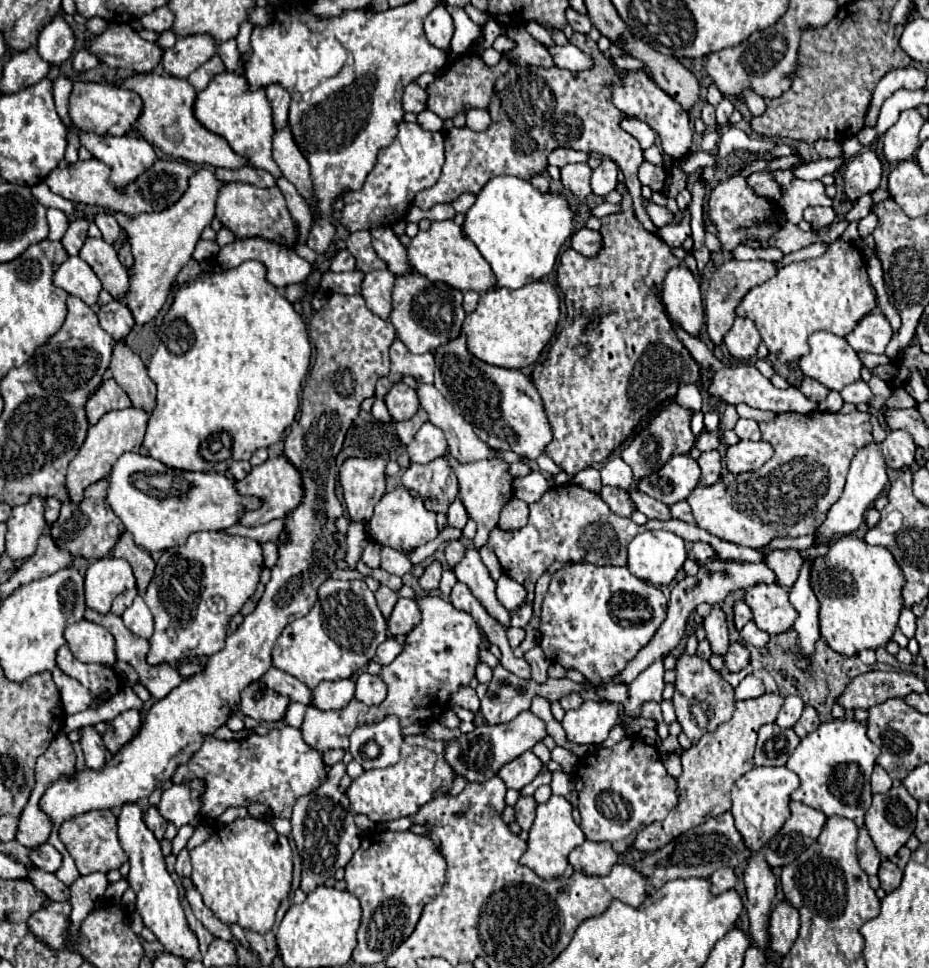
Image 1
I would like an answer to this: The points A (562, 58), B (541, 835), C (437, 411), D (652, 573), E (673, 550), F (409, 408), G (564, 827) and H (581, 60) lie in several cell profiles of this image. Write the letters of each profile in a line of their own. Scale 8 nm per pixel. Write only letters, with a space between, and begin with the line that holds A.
A H
B G
C
D E
F

